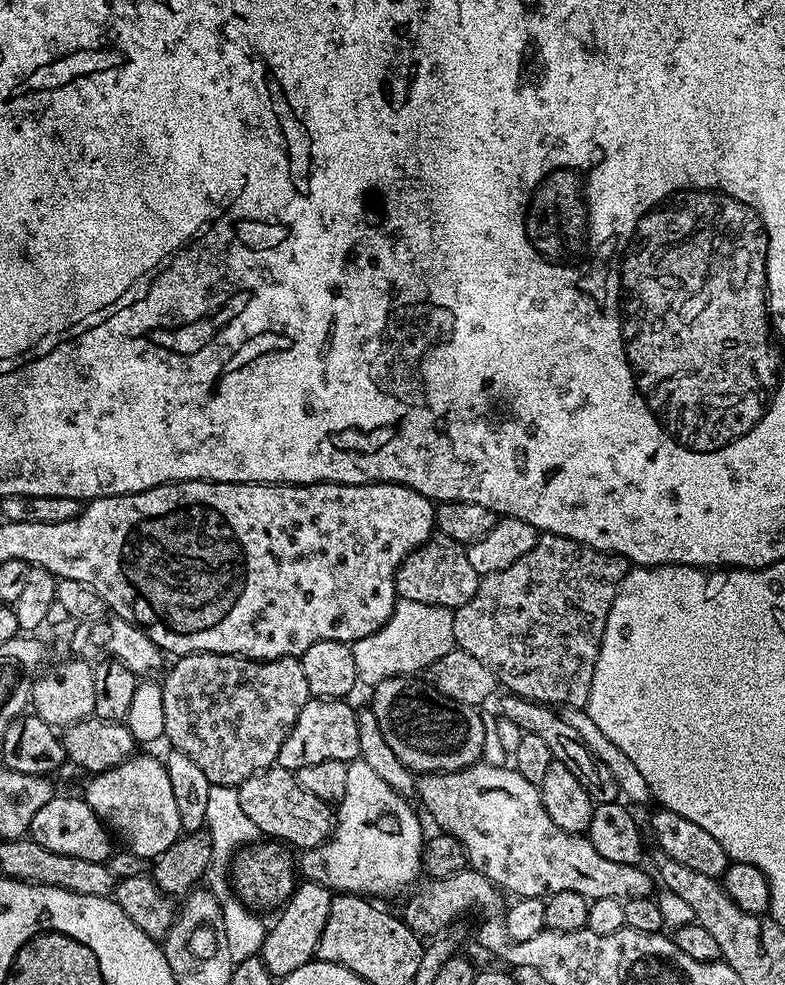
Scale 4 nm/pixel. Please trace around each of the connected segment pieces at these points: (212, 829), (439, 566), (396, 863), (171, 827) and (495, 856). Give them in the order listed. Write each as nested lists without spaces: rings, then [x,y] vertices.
[[[221,784],[211,785],[206,794],[206,818],[204,819],[208,837],[212,839],[212,867],[210,890],[215,894],[216,901],[220,903],[222,910],[222,922],[226,926],[226,946],[230,950],[230,958],[239,962],[259,956],[260,948],[264,944],[264,933],[266,924],[259,920],[257,913],[241,902],[240,897],[232,891],[232,886],[227,875],[220,871],[229,867],[234,853],[250,844],[257,843],[258,833],[254,822],[242,811],[240,793],[236,788],[222,786]]]
[[[434,534],[400,563],[400,569],[396,571],[396,595],[402,600],[455,610],[474,598],[481,579],[474,566],[470,566],[465,545]]]
[[[364,760],[351,761],[346,774],[346,794],[338,805],[334,831],[323,844],[307,848],[299,855],[299,875],[332,889],[333,893],[365,898],[374,896],[374,888],[404,888],[421,879],[426,831],[408,803],[386,786]]]
[[[132,755],[129,760],[114,766],[105,772],[95,773],[88,784],[86,799],[88,804],[95,810],[98,819],[103,820],[105,825],[117,837],[124,839],[123,847],[148,860],[155,860],[162,850],[166,850],[175,840],[182,835],[180,819],[178,818],[178,805],[174,802],[174,789],[170,786],[170,774],[163,759],[155,760],[152,756]]]
[[[477,762],[453,772],[425,772],[416,776],[415,795],[420,796],[425,810],[437,824],[436,828],[441,832],[449,832],[458,838],[458,842],[462,842],[468,868],[482,874],[497,889],[505,888],[513,892],[513,897],[547,898],[562,890],[574,890],[574,894],[582,894],[589,902],[602,898],[625,901],[653,895],[654,876],[651,871],[643,872],[640,864],[610,862],[610,858],[602,858],[602,854],[594,850],[587,835],[566,834],[566,830],[554,826],[554,822],[550,822],[550,814],[546,814],[546,806],[542,806],[539,787],[526,782],[526,778],[522,778],[522,774],[518,774],[511,766]]]

